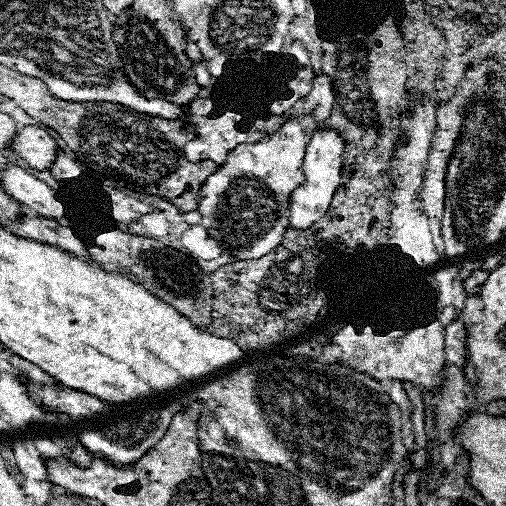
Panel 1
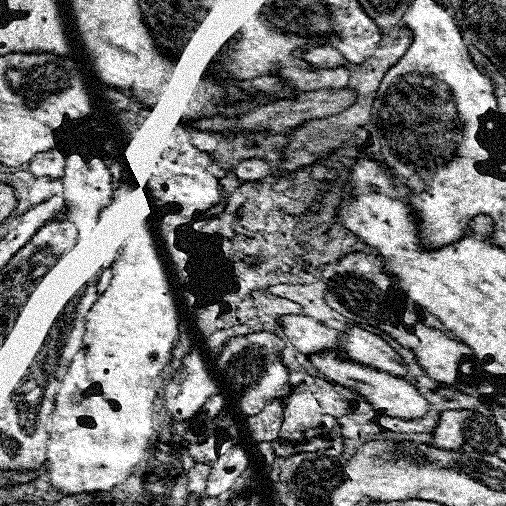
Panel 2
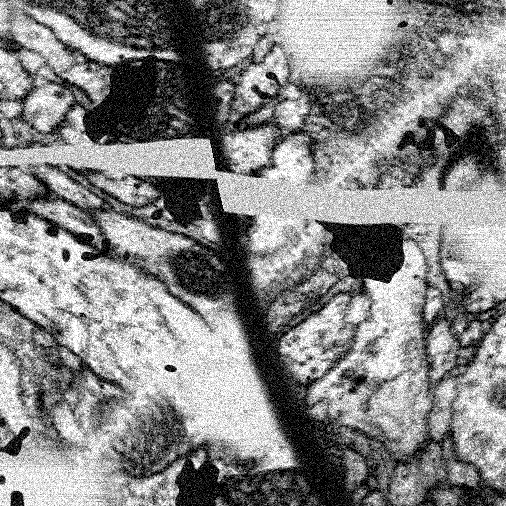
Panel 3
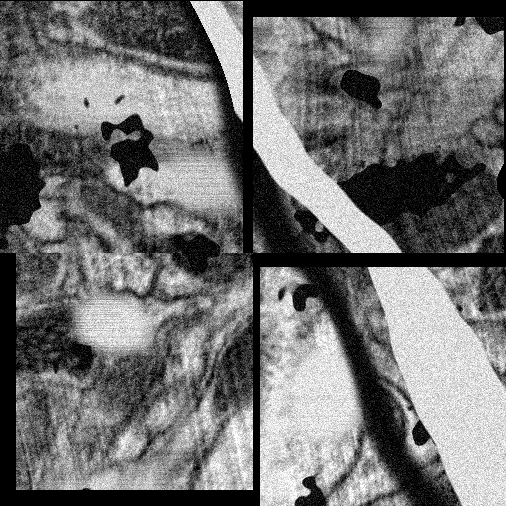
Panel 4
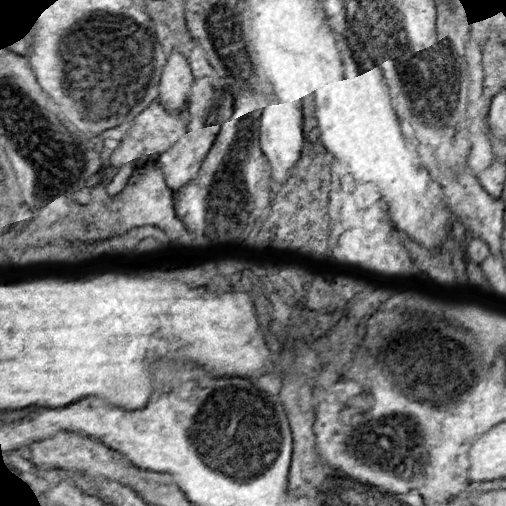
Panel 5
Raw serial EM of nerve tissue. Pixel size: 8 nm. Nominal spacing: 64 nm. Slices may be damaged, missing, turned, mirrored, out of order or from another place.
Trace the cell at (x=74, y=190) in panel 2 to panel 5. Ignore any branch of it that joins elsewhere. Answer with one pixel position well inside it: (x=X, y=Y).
(x=463, y=197)

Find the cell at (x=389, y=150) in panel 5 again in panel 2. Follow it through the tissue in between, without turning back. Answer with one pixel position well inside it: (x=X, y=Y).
(x=103, y=413)

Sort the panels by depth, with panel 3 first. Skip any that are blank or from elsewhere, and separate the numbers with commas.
3, 1, 4, 5, 2

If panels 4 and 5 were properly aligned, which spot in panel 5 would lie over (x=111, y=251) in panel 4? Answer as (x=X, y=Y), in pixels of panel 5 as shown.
(x=214, y=146)

